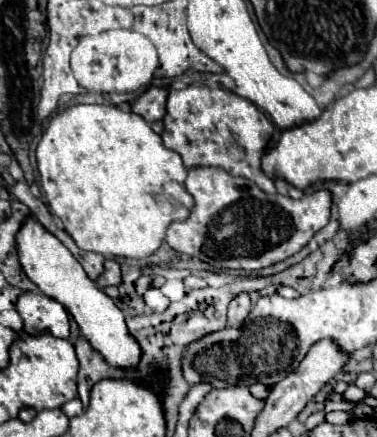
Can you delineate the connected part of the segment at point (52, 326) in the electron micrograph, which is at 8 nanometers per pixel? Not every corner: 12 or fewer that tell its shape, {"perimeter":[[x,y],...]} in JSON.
{"perimeter":[[22,293],[24,333],[68,339],[70,319],[56,299]]}

